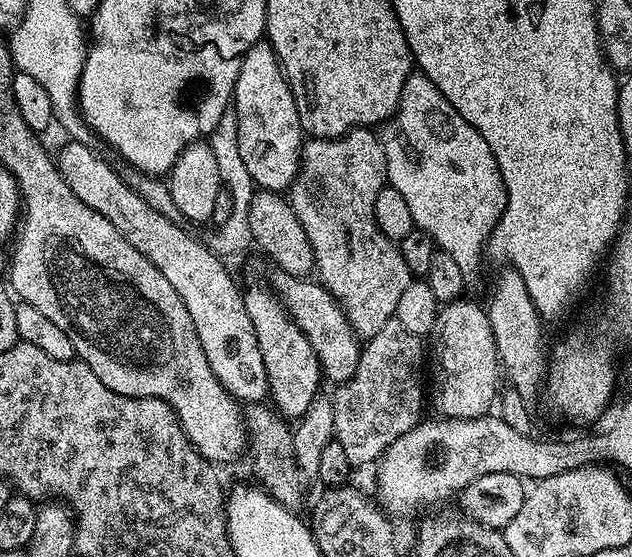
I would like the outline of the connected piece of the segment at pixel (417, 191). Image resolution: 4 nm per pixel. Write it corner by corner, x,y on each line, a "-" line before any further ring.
420,71
410,72
403,83
397,112
384,122
379,136
387,159
388,184
403,195
407,208
411,210
414,226
427,231
438,250
455,259
459,271
473,275
483,262
485,244
489,242
507,203
499,163
495,163
495,155
491,155
487,139
483,139
483,135
479,135
479,131
475,131
475,127
471,127
471,123
467,123
467,119
463,119
463,115
459,115
447,99
443,99
439,87
435,87
435,83
431,83
431,79

